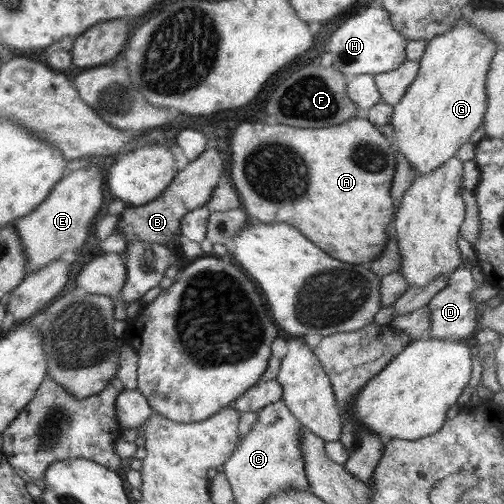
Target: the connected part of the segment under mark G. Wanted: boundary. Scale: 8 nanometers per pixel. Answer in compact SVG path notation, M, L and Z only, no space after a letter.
M461 21L448 32L435 36L427 45L419 60L419 71L402 100L394 105L392 128L396 139L396 151L407 159L416 176L440 169L447 160L457 156L464 143L468 143L474 131L483 123L488 108L485 80L492 57L500 44L494 42L474 24Z

